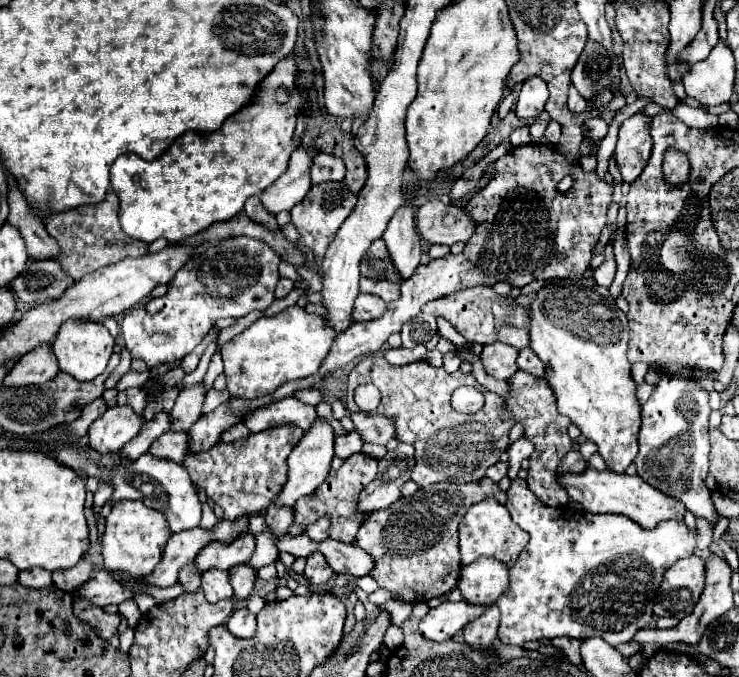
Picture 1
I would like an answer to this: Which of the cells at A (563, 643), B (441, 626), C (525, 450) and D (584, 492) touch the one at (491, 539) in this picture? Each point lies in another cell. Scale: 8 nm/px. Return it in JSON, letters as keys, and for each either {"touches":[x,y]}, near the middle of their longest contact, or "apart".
{"A":"apart","B":"apart","C":"apart","D":"apart"}

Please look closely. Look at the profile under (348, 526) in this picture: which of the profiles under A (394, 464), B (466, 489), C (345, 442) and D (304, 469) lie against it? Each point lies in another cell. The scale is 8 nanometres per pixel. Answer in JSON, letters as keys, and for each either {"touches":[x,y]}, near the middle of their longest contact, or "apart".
{"A":{"touches":[362,490]},"B":{"touches":[359,528]},"C":{"touches":[352,454]},"D":{"touches":[315,490]}}

